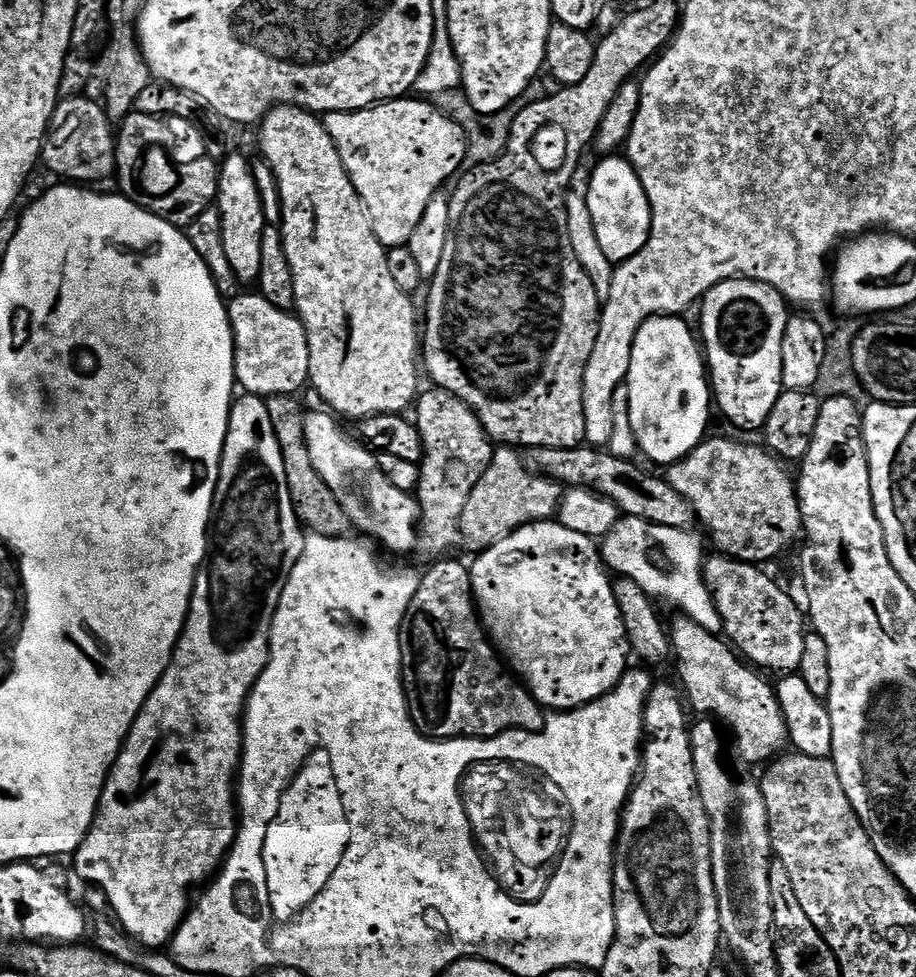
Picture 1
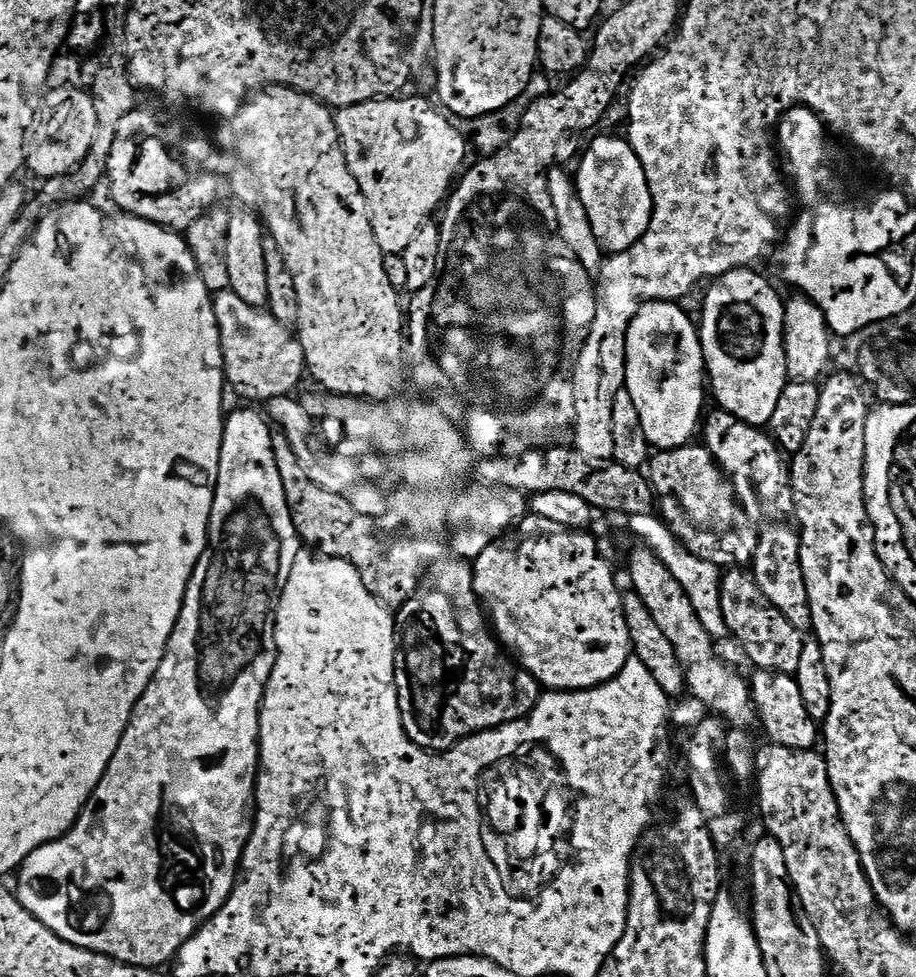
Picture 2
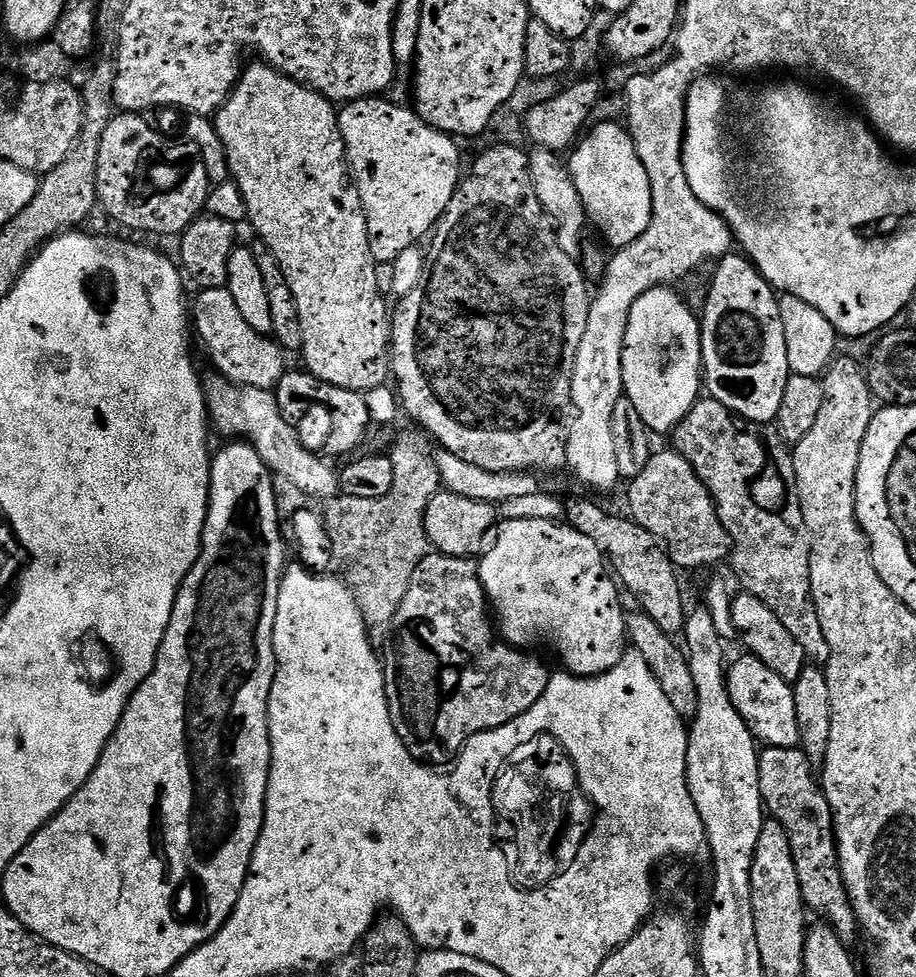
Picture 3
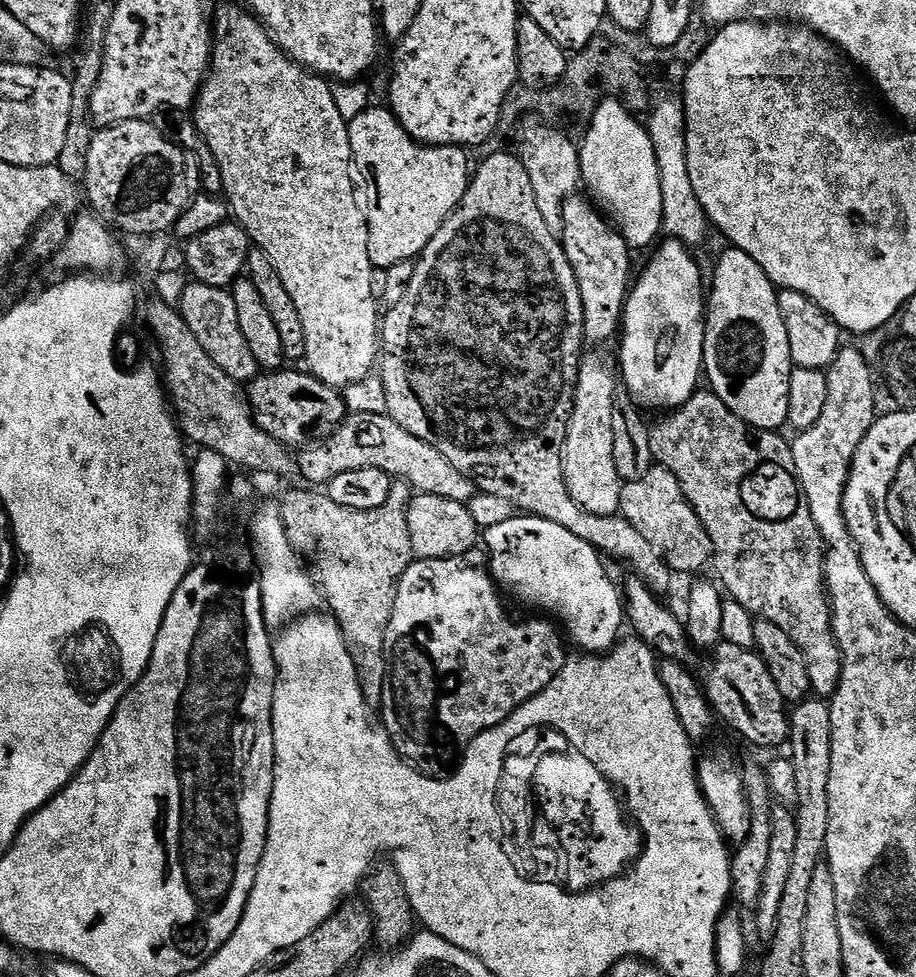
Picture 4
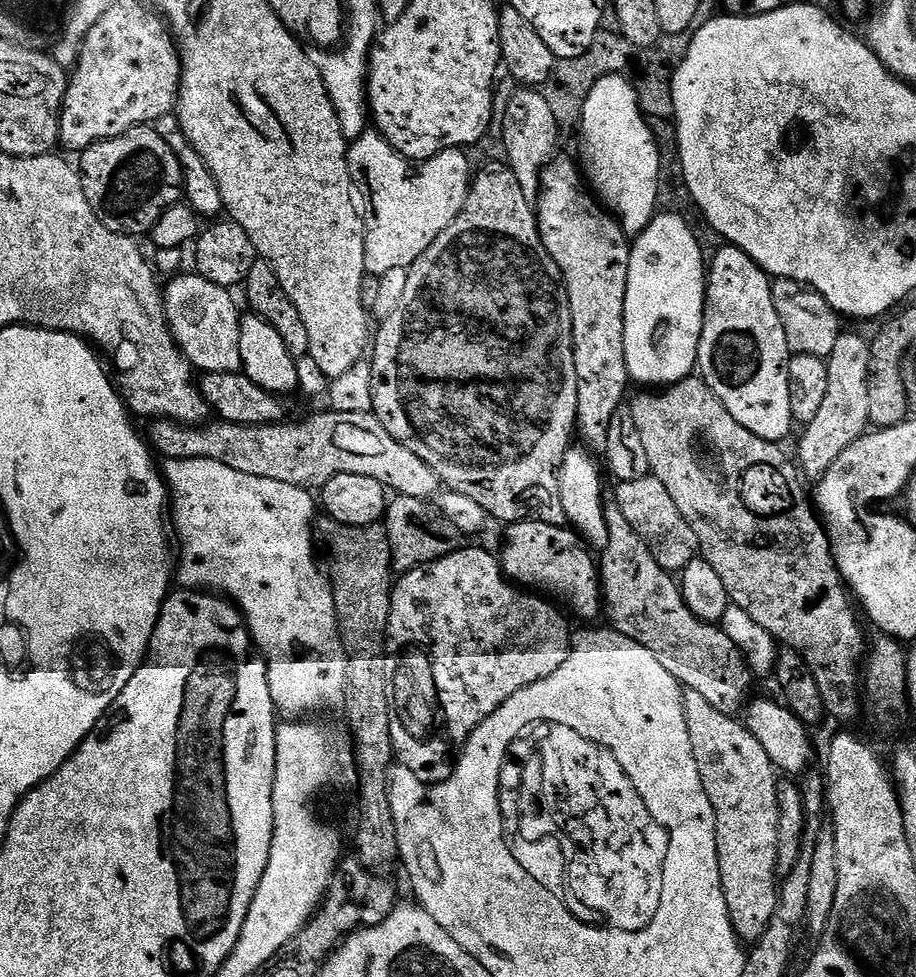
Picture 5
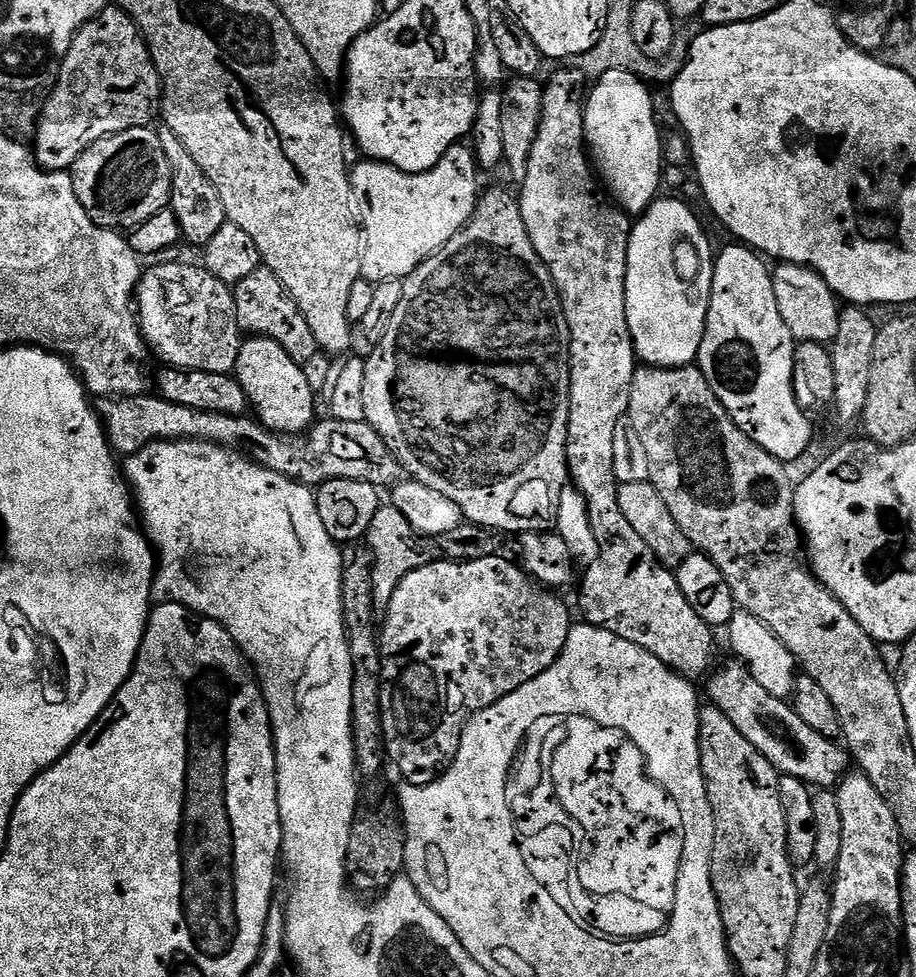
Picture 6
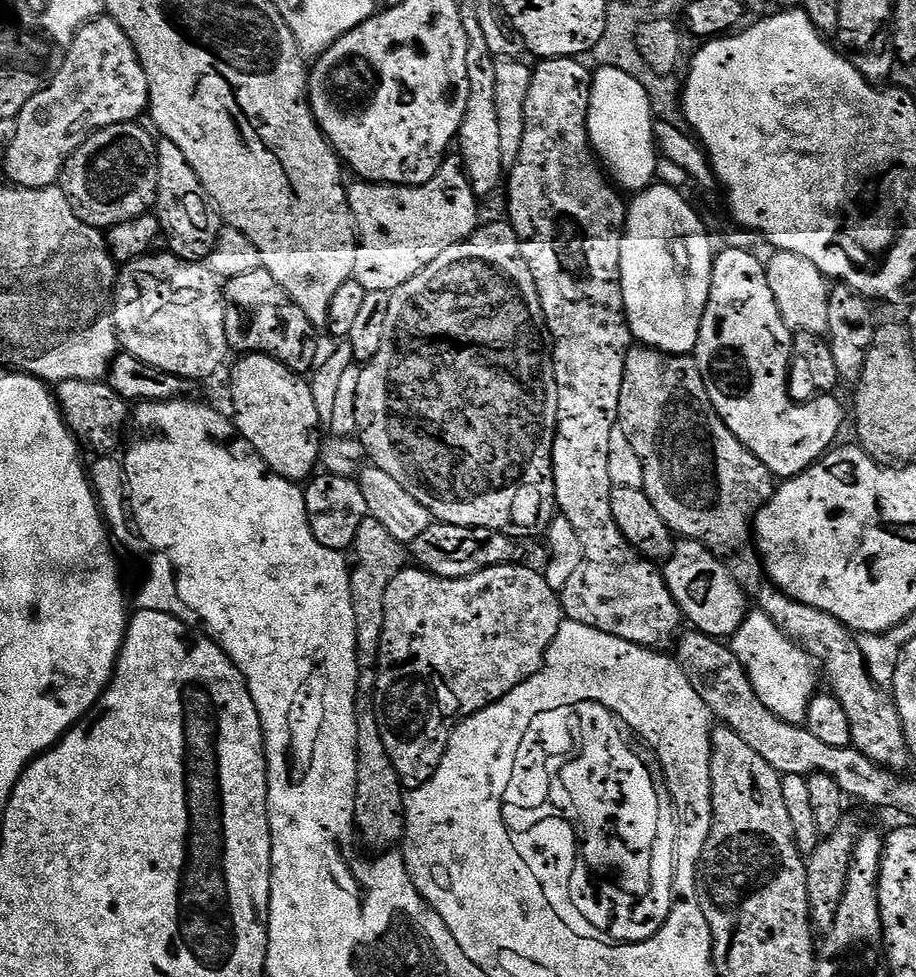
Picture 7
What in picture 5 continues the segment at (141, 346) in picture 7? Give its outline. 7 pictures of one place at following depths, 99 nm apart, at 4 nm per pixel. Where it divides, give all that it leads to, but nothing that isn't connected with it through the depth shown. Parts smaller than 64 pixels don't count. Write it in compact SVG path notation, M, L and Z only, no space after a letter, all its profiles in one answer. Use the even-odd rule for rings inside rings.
M176 276L169 282L168 288L163 289L162 303L164 305L164 318L168 323L168 330L172 339L176 341L181 355L188 359L193 369L201 373L208 372L240 372L240 321L241 313L236 313L236 304L232 301L233 293L229 289L210 282L204 276Z

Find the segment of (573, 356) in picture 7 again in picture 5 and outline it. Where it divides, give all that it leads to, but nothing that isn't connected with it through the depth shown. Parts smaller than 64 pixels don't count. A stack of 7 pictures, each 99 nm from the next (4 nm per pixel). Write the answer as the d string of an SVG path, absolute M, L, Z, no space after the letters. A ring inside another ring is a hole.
M560 154L548 161L540 172L535 209L544 249L559 266L568 292L578 370L578 436L584 439L583 447L589 453L597 454L607 449L609 424L625 403L624 391L630 385L624 357L624 307L632 244L620 221L590 194L573 160ZM605 503L604 517L608 523L608 545L599 553L598 575L602 608L606 616L608 612L607 623L623 636L649 648L675 680L685 689L693 688L710 707L717 708L717 713L735 717L745 707L754 679L740 649L723 627L699 620L688 609L673 573L654 562L616 503Z

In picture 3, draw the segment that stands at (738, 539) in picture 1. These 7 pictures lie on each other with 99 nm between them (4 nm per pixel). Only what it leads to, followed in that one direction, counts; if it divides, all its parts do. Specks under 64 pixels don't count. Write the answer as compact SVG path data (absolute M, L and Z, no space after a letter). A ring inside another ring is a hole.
M675 450L653 451L650 462L646 462L646 470L642 470L642 474L638 474L627 487L627 511L631 519L660 540L677 569L708 568L719 560L729 559L732 540L726 526L722 526L712 495L694 466Z

